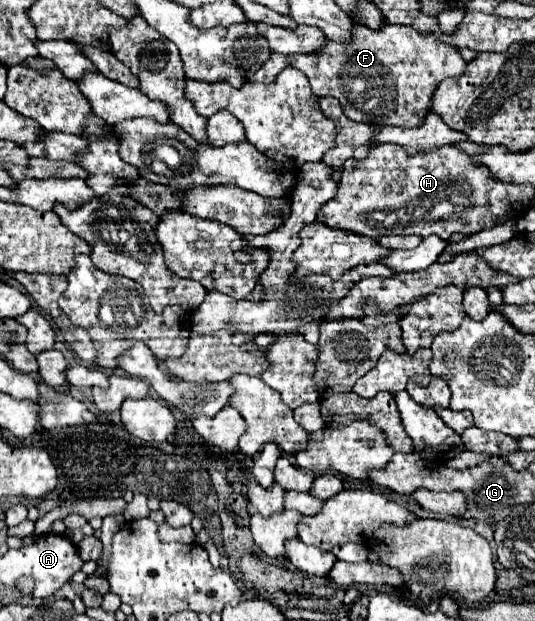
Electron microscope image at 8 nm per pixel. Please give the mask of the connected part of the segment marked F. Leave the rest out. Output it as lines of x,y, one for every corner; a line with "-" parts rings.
355,25
353,41
327,41
317,55
271,53
269,61
263,63
257,73
249,75
249,79
273,83
289,65
307,75
317,97
339,99
345,107
345,115
353,121
417,127
425,121
439,83
447,77
463,75
467,63
455,47
433,39
433,35
421,35
407,25
385,25
381,31
369,31
363,25

